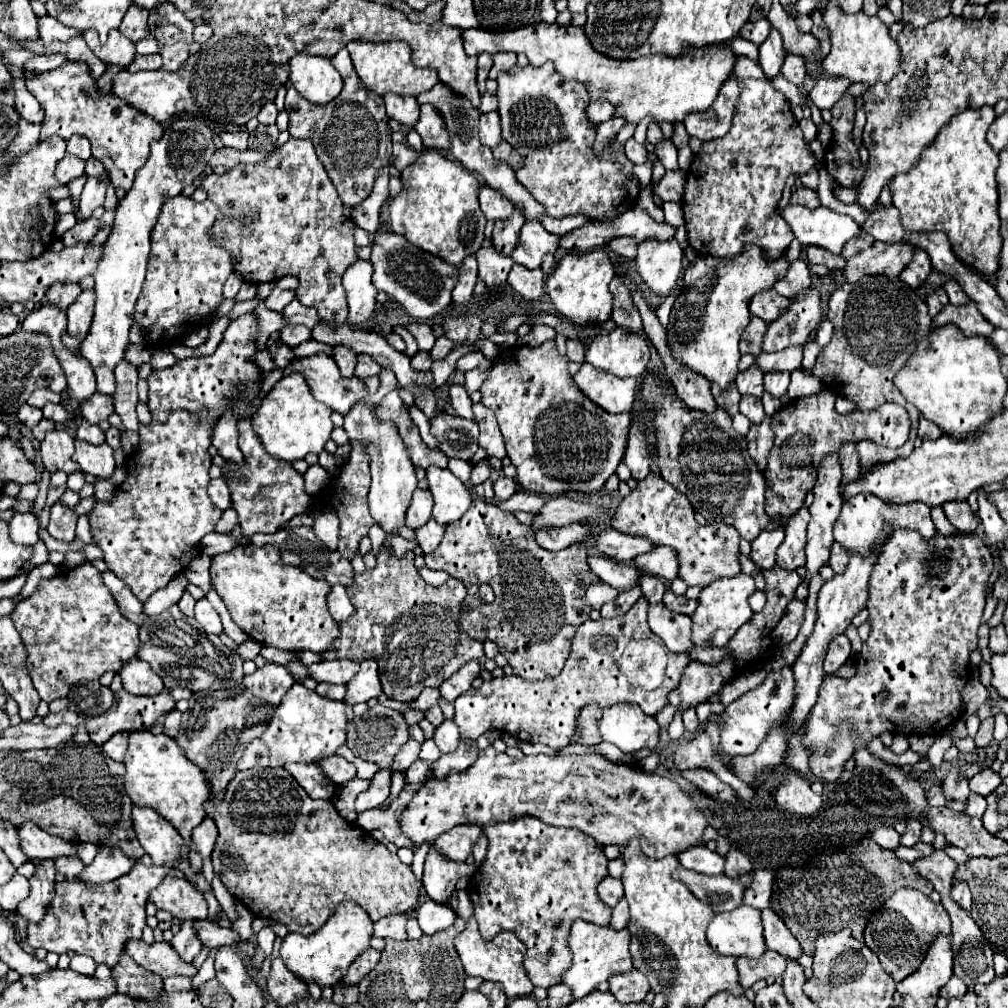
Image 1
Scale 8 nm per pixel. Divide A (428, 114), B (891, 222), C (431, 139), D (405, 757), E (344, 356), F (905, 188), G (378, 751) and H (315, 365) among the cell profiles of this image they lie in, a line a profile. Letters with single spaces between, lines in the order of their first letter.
A C
B
D
E
F
G
H

